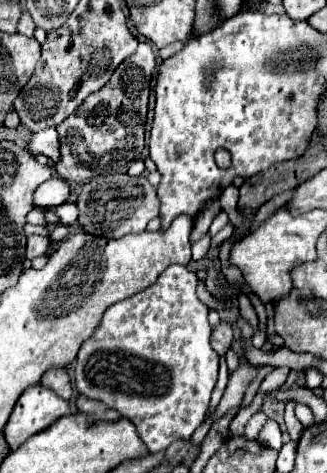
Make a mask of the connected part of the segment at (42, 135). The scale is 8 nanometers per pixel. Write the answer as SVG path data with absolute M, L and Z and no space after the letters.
M54 127L42 129L42 131L34 131L30 141L28 141L28 151L32 155L42 153L46 157L50 157L52 161L58 161L58 135Z

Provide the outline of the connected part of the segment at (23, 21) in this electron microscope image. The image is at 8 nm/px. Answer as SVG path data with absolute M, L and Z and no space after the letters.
M24 11L24 13L22 13L22 17L20 17L20 21L18 21L18 33L32 37L34 27L36 27L36 25L34 25L34 21L32 21L30 13L28 13L28 11Z

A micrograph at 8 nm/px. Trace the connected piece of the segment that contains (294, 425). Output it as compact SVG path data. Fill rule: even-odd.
M294 399L285 404L284 421L291 439L297 443L305 428L297 419L294 407L296 407Z

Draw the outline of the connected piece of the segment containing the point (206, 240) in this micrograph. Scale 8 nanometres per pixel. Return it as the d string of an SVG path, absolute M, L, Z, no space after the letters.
M204 235L198 243L192 245L192 261L204 259L206 253L208 253L208 249L210 249L210 235Z

